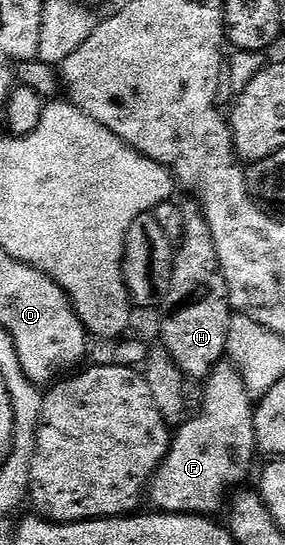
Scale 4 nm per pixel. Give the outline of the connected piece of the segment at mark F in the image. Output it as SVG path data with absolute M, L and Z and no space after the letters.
M223 361L214 368L214 372L204 380L202 392L202 408L193 412L186 422L173 432L170 452L164 457L158 472L150 481L148 503L154 506L151 508L155 512L167 515L217 516L217 511L227 506L232 492L241 488L245 484L242 482L250 475L250 466L254 463L258 446L254 428L255 396L251 395L248 385L244 383L244 377L230 361Z

